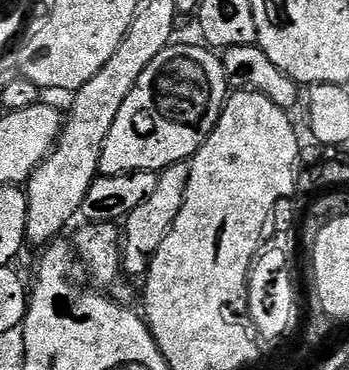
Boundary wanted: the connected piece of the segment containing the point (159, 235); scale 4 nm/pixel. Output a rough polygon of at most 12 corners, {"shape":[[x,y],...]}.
{"shape":[[191,165],[159,173],[122,221],[121,268],[146,277],[181,206]]}

